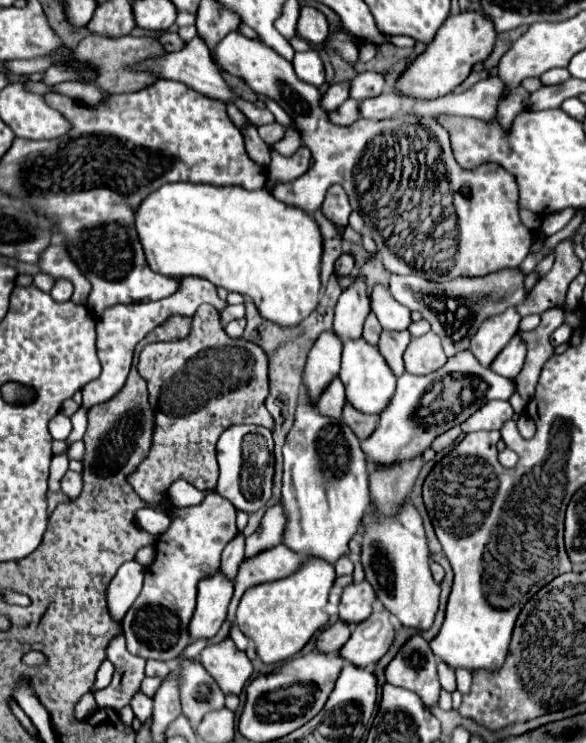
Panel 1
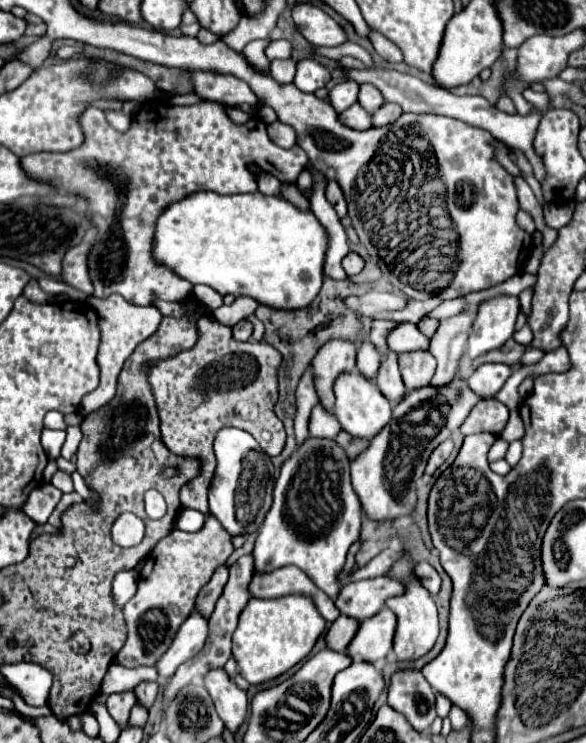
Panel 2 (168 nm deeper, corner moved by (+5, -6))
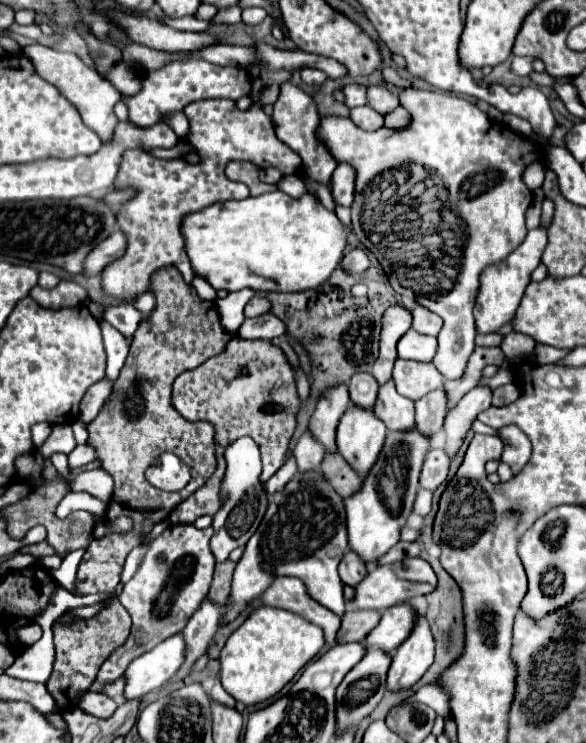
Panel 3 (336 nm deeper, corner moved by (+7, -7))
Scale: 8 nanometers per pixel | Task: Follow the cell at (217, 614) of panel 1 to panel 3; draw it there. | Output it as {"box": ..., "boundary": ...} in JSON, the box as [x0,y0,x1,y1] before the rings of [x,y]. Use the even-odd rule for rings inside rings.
{"box":[124,635,184,701],"boundary":[[[174,635],[164,643],[156,645],[152,651],[134,659],[124,671],[124,693],[126,701],[140,699],[146,693],[166,685],[170,677],[180,669],[184,661],[184,639],[182,635]]]}

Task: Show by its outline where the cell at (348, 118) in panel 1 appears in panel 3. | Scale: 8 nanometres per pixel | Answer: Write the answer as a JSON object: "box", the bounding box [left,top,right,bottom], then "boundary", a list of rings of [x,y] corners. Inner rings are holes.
{"box":[350,105,384,131],"boundary":[[[364,105],[364,107],[356,107],[350,111],[350,119],[360,127],[360,129],[366,129],[366,131],[376,131],[380,127],[384,127],[384,115],[376,113],[372,107]]]}

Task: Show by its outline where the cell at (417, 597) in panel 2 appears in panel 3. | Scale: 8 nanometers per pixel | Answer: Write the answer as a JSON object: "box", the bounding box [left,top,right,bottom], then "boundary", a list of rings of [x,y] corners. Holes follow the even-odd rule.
{"box":[388,615,434,691],"boundary":[[[424,615],[418,617],[412,635],[396,649],[388,671],[388,691],[412,689],[434,661],[434,637]]]}

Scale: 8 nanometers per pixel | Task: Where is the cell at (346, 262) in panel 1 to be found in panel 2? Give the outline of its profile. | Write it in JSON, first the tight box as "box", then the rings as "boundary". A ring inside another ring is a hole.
{"box":[342,252,364,276],"boundary":[[[348,252],[348,254],[344,256],[344,260],[342,260],[342,266],[344,266],[344,270],[346,270],[348,276],[354,276],[354,274],[358,274],[358,272],[364,268],[364,260],[362,260],[358,254]]]}

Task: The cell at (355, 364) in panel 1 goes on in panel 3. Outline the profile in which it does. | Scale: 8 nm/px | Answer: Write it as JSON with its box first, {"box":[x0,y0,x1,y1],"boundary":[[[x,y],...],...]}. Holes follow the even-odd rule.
{"box":[338,407,386,479],"boundary":[[[350,407],[338,423],[338,453],[364,479],[376,465],[386,439],[386,427],[374,411]]]}

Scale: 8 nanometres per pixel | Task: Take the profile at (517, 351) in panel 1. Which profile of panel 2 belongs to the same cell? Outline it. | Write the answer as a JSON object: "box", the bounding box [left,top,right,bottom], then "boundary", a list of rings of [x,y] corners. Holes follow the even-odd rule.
{"box":[468,362,512,398],"boundary":[[[492,362],[492,364],[478,366],[476,372],[468,378],[468,382],[476,394],[482,394],[482,398],[492,398],[504,386],[510,374],[512,374],[510,366]]]}

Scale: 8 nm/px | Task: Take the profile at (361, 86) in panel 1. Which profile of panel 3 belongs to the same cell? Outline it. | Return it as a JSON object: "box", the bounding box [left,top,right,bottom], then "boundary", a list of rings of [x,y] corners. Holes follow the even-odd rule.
{"box":[368,87,400,115],"boundary":[[[368,87],[368,105],[380,111],[382,115],[388,115],[400,105],[400,101],[398,101],[398,95],[386,87]]]}

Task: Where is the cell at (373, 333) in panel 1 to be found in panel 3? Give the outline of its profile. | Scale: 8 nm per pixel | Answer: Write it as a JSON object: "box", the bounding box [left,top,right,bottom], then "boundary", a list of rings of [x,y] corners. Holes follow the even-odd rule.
{"box":[348,373,378,409],"boundary":[[[356,373],[348,385],[352,405],[362,409],[372,409],[378,395],[378,383],[370,373]]]}

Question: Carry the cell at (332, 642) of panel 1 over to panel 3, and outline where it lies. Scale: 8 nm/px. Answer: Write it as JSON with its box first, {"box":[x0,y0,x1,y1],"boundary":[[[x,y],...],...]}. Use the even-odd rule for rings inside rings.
{"box":[336,611,380,643],"boundary":[[[348,611],[342,615],[342,627],[340,635],[336,637],[336,643],[350,643],[350,641],[364,641],[368,633],[378,625],[380,621],[378,611]]]}

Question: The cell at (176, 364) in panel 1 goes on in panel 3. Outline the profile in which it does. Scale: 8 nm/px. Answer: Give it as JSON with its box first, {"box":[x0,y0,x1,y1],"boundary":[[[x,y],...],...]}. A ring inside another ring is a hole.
{"box":[169,339,300,525],"boundary":[[[232,339],[232,343],[228,343],[224,353],[176,377],[172,403],[176,411],[188,421],[204,419],[214,423],[218,469],[212,475],[212,479],[208,479],[208,483],[200,487],[200,491],[190,495],[186,501],[172,510],[169,515],[171,525],[193,524],[202,515],[214,517],[216,511],[222,507],[220,483],[226,473],[224,449],[228,447],[228,443],[240,437],[252,437],[256,441],[262,457],[262,473],[260,473],[262,483],[268,481],[288,461],[288,445],[296,429],[296,413],[300,409],[300,403],[296,393],[294,367],[286,359],[282,349],[272,345],[270,341]],[[272,407],[282,407],[282,411],[268,411]]]}

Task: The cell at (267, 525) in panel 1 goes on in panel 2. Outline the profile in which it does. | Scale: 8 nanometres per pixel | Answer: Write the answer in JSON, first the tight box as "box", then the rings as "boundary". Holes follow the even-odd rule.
{"box":[164,554,254,704],"boundary":[[[248,554],[248,556],[242,556],[236,564],[230,566],[230,578],[228,578],[228,584],[224,586],[224,592],[222,596],[218,598],[216,602],[216,608],[210,616],[210,634],[208,634],[208,640],[206,640],[206,646],[188,662],[184,662],[182,666],[178,666],[178,670],[166,680],[164,684],[164,704],[172,702],[174,696],[186,686],[192,682],[194,676],[200,676],[202,672],[208,674],[210,670],[216,670],[216,668],[222,668],[226,664],[226,660],[230,658],[230,648],[232,648],[232,634],[236,630],[236,624],[238,624],[238,616],[242,612],[242,608],[246,606],[246,602],[250,600],[250,592],[246,592],[246,586],[250,584],[250,578],[254,574],[254,556]]]}

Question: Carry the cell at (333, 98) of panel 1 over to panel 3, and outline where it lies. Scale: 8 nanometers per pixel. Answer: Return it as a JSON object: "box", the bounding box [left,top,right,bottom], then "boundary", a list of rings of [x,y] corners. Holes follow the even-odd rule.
{"box":[344,83,366,107],"boundary":[[[350,83],[344,87],[344,95],[346,95],[346,105],[352,107],[362,107],[366,105],[366,87],[358,85],[358,83]]]}

